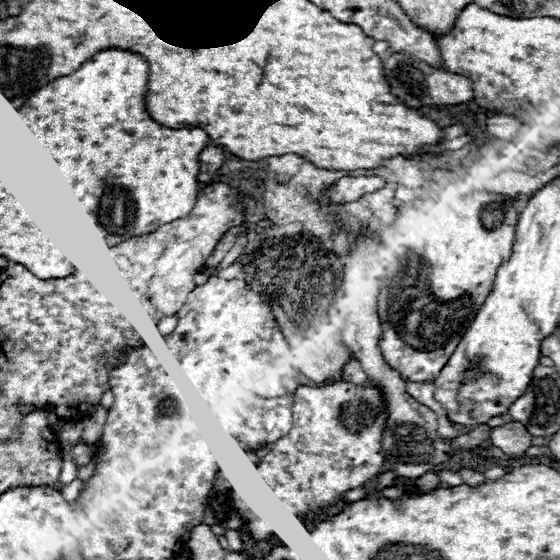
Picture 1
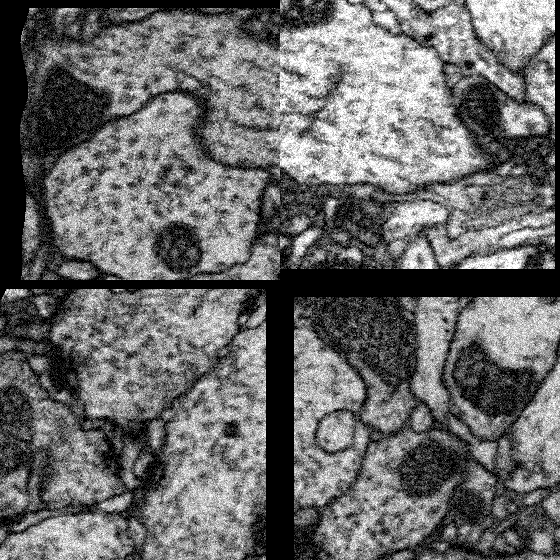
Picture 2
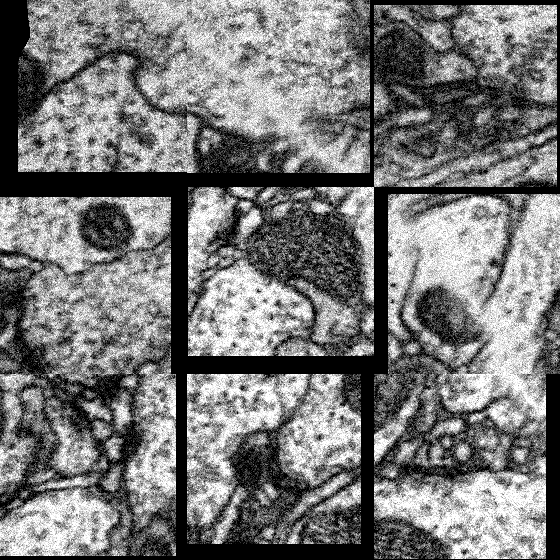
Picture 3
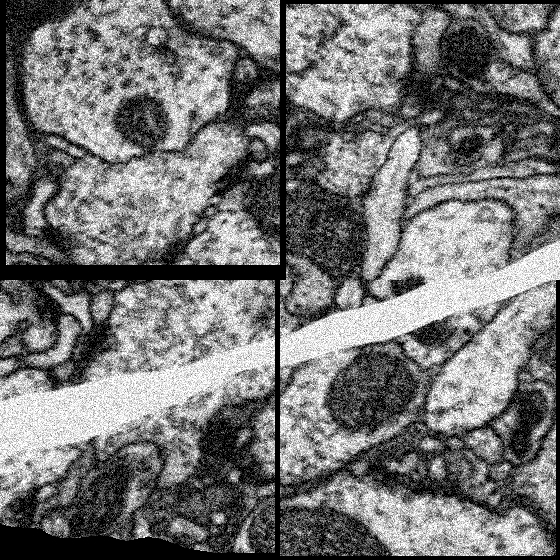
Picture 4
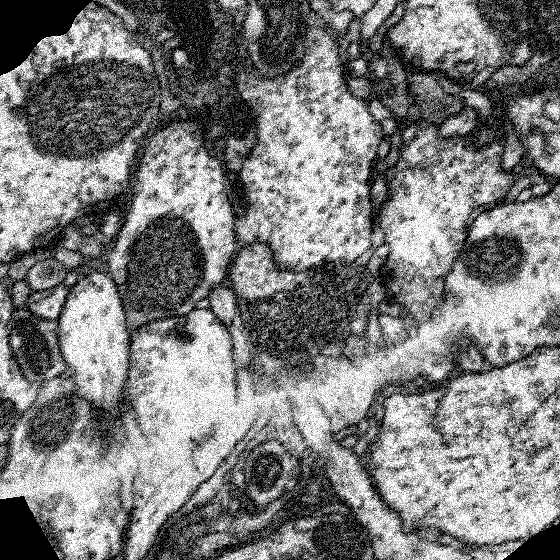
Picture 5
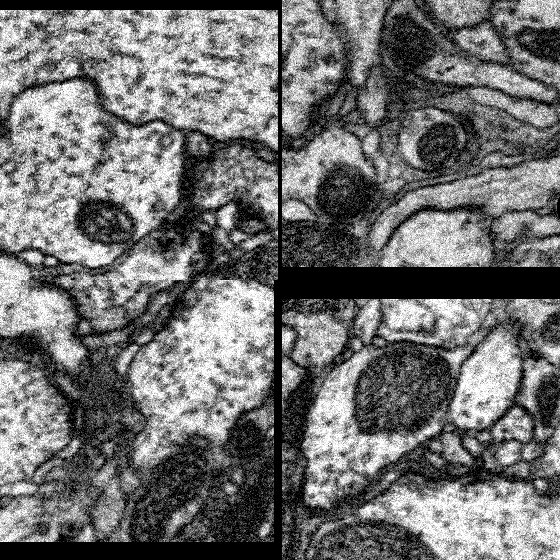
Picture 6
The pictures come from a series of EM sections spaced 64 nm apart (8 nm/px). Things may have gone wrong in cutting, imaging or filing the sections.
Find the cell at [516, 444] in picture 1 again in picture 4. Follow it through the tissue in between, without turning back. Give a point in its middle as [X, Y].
[489, 448]

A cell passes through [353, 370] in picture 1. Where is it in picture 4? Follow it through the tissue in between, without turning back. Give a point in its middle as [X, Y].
[349, 297]

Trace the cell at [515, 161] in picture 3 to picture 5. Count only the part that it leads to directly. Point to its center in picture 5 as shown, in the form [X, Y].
[171, 470]

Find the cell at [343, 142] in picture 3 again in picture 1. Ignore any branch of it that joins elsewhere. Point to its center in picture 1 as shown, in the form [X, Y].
[349, 189]

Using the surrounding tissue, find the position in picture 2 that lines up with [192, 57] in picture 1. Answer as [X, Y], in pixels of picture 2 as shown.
[261, 98]

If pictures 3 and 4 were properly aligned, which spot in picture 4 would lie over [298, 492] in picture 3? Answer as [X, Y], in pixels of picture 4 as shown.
[259, 483]

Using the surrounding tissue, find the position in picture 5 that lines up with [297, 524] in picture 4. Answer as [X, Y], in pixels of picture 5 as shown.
[122, 112]

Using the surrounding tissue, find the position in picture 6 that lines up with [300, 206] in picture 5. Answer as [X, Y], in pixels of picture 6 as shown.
[239, 339]

